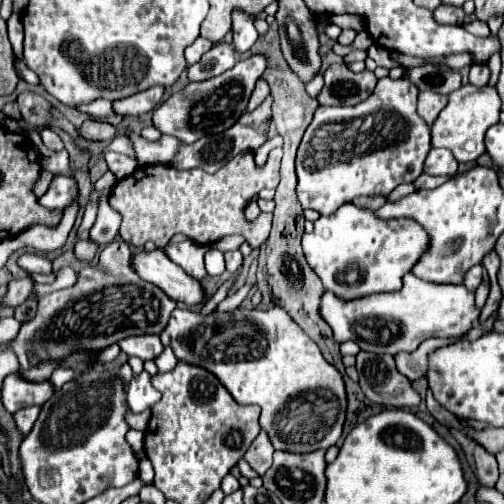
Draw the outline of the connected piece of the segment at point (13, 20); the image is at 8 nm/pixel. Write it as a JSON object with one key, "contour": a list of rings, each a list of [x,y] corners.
{"contour":[[[18,13],[11,14],[11,17],[7,21],[7,26],[9,40],[11,40],[11,44],[13,44],[13,52],[15,52],[15,56],[19,56],[19,58],[21,58],[21,56],[23,56],[24,39],[21,15]]]}

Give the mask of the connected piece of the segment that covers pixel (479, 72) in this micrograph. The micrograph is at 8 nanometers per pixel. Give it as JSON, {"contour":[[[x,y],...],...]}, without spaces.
{"contour":[[[473,64],[471,66],[471,74],[469,74],[469,82],[475,86],[485,86],[489,82],[491,70],[487,64]]]}

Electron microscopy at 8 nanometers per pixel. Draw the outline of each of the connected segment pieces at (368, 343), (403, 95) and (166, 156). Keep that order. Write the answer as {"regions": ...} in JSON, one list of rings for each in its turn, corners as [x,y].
{"regions":[[[[413,274],[403,276],[403,286],[399,292],[361,296],[359,300],[339,300],[333,292],[323,292],[321,296],[321,316],[335,332],[335,340],[347,342],[355,340],[361,350],[375,354],[413,352],[423,340],[431,336],[461,336],[471,330],[473,322],[479,318],[473,294],[463,286],[451,284],[431,284]]],[[[381,78],[373,94],[355,106],[319,106],[313,122],[305,130],[299,144],[295,168],[297,168],[297,198],[303,208],[317,210],[319,214],[331,214],[339,206],[351,202],[357,196],[387,196],[395,186],[413,182],[423,172],[423,162],[431,150],[429,126],[417,114],[417,88],[407,78],[391,80]]],[[[167,134],[157,142],[147,142],[145,138],[141,138],[141,154],[137,154],[137,160],[139,164],[165,164],[173,160],[179,146],[181,142]]]]}

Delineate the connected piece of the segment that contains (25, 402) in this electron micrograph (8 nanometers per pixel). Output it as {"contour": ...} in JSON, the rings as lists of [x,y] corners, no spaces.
{"contour":[[[13,372],[13,374],[5,376],[5,380],[3,380],[1,400],[3,400],[5,410],[13,414],[21,408],[43,404],[45,400],[51,398],[53,392],[55,392],[55,386],[51,380],[31,382],[31,380],[25,380],[19,372]]]}

